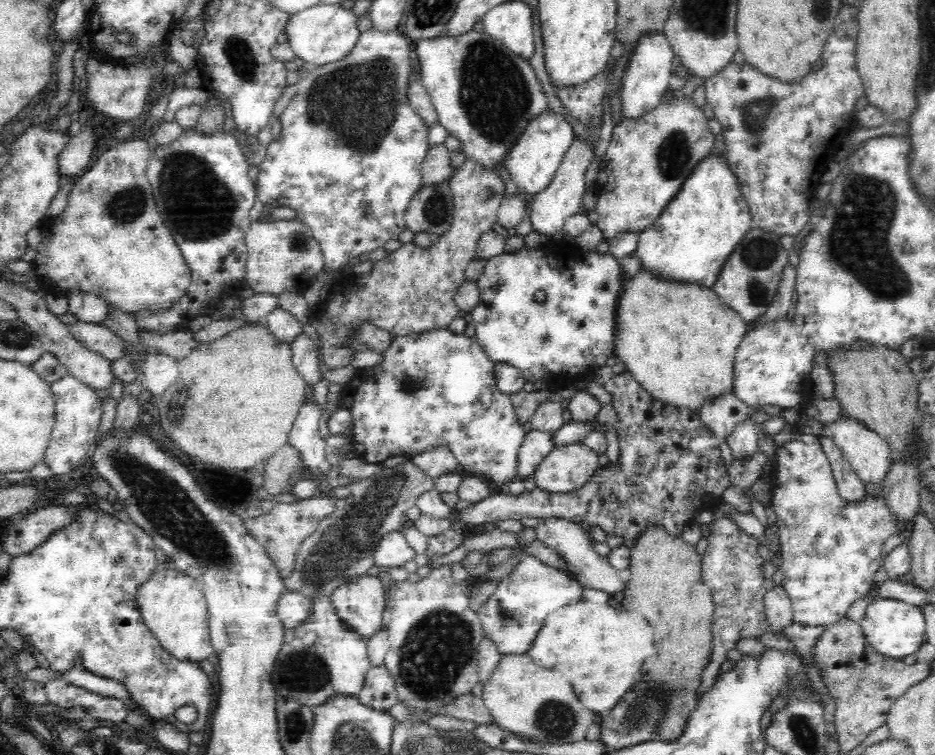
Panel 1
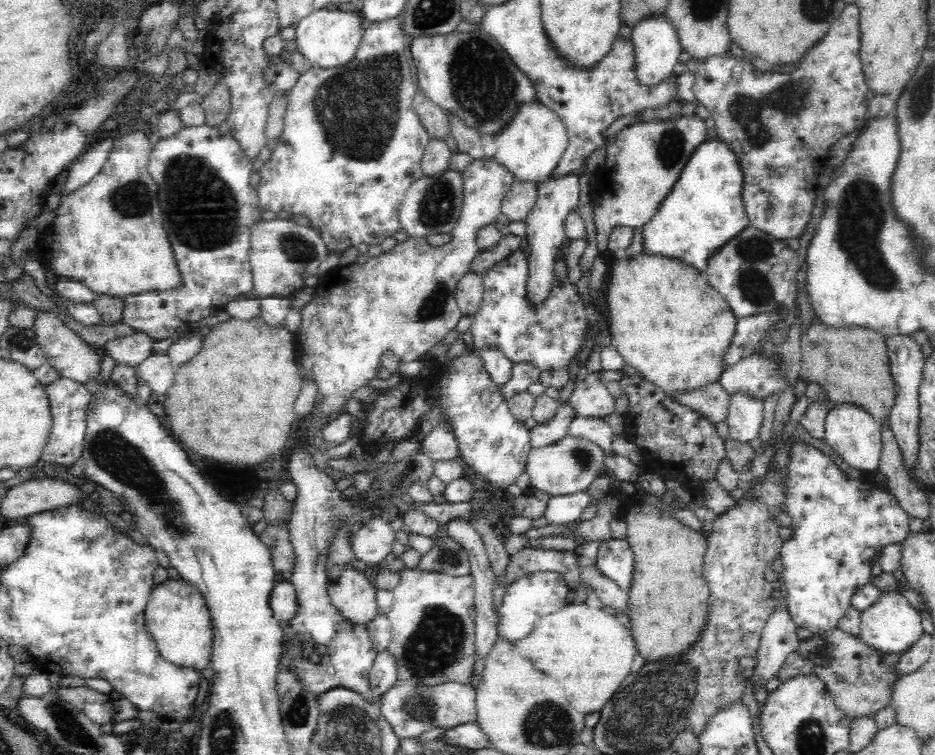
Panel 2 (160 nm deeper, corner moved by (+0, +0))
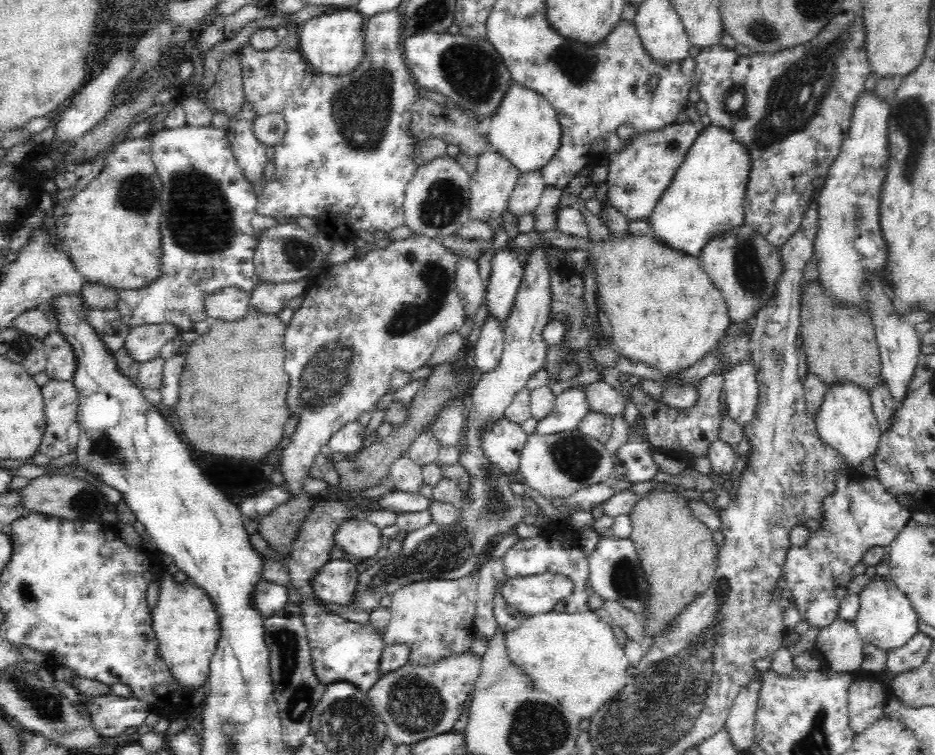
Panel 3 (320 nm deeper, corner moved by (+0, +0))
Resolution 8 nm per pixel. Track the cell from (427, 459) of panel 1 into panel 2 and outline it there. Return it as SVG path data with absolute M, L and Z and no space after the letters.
M450 425L435 426L420 443L423 453L432 461L446 461L458 456L458 441Z

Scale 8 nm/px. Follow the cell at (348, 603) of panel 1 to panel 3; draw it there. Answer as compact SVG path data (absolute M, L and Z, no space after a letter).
M330 559L312 578L313 593L324 603L348 605L357 592L355 561Z

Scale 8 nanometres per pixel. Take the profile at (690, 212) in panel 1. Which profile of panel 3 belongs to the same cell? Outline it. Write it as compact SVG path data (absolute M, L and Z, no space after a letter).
M715 125L702 129L687 150L682 164L676 169L672 182L658 199L650 216L652 225L650 233L668 248L697 257L701 253L702 246L705 246L710 238L744 224L743 208L750 169L751 158L748 149L736 141L731 132Z

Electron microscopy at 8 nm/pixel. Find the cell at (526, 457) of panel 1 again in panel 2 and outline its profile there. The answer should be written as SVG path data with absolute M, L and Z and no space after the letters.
M560 402L557 413L548 422L544 422L542 425L537 424L529 430L531 448L542 448L542 446L554 444L556 440L566 436L576 417L576 411L570 402Z

